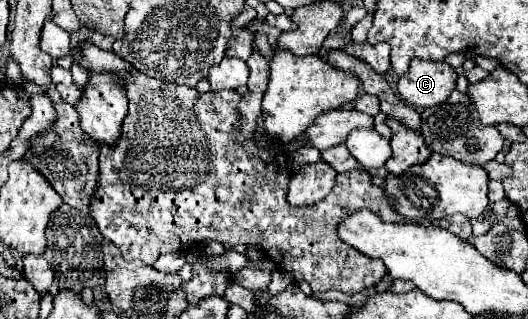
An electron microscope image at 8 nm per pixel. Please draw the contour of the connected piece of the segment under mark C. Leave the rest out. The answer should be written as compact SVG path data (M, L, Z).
M412 59L408 71L398 81L398 93L412 107L432 107L444 103L456 89L456 71L448 63Z

